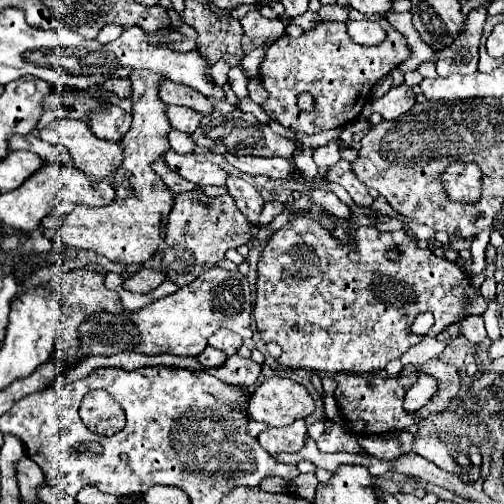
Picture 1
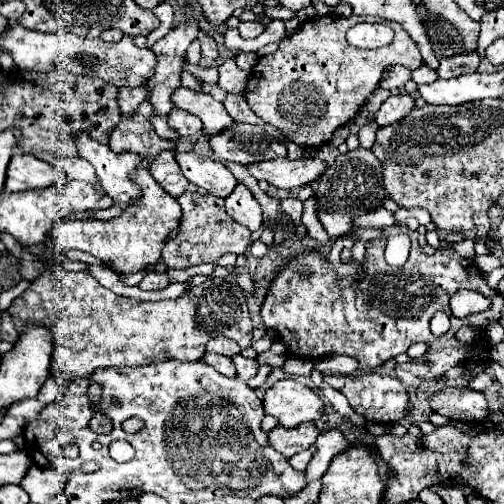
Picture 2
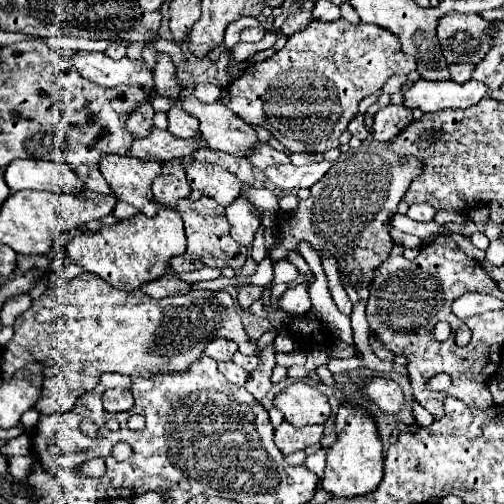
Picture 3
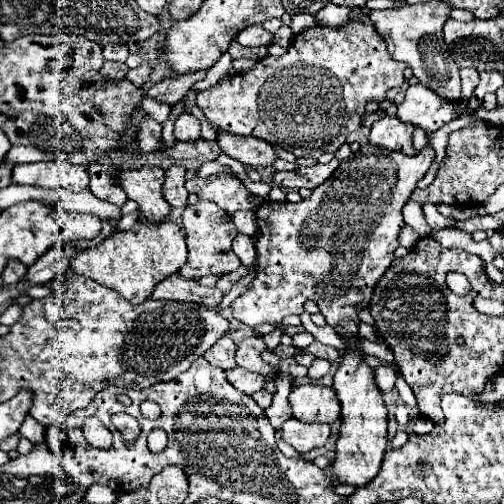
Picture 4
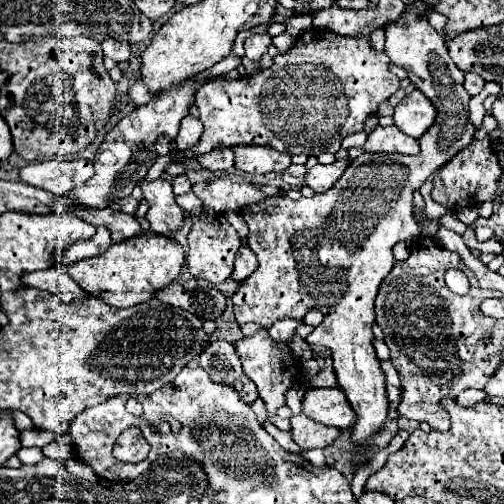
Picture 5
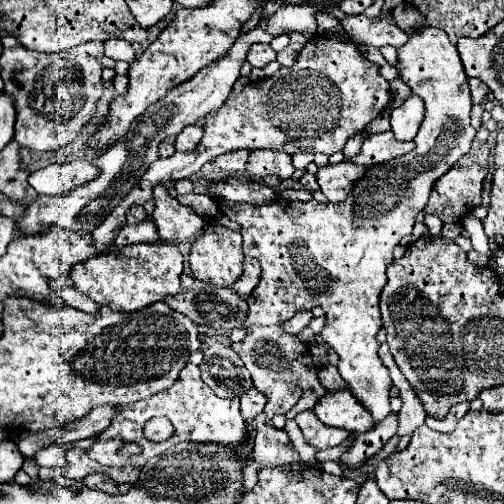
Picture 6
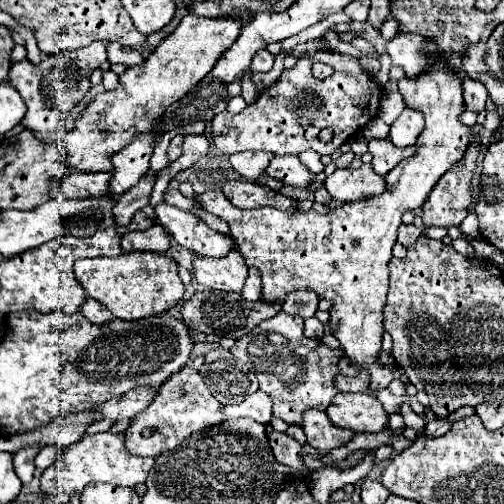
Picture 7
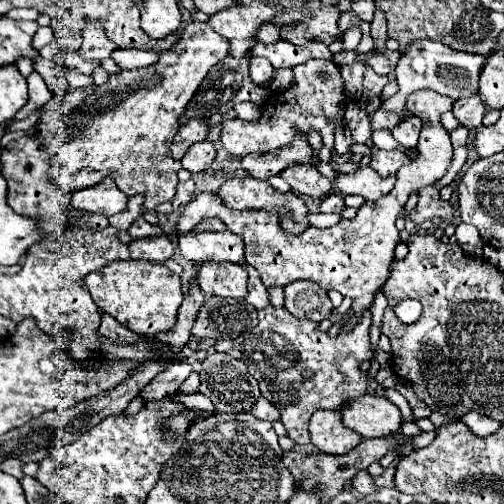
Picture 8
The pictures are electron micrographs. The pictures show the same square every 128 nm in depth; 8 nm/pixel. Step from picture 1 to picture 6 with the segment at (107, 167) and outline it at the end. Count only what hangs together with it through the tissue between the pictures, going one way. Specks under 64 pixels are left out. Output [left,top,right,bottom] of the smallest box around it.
[152,184,204,240]

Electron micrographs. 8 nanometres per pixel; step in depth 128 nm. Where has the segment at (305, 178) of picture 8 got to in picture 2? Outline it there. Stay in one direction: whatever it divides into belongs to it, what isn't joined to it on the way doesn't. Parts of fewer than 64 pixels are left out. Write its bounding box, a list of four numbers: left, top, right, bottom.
[172,86,232,136]

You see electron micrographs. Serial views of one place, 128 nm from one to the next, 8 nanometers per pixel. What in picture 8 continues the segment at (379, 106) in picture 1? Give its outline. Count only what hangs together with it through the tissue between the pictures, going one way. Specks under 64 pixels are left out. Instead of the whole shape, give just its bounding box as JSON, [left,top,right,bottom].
[370,146,410,178]

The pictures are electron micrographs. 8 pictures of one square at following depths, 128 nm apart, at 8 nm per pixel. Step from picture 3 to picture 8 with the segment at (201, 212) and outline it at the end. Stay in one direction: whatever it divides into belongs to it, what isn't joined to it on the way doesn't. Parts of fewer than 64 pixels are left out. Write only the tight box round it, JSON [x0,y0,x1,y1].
[198,262,248,298]

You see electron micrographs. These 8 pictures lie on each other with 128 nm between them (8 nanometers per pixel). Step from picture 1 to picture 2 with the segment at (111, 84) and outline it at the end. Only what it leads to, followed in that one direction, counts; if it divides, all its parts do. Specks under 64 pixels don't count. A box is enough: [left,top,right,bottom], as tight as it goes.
[118,88,148,114]

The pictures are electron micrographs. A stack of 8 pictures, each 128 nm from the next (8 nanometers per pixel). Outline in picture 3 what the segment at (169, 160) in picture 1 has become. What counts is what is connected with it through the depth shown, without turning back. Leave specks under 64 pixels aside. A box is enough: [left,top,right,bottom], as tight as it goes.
[186,160,240,206]

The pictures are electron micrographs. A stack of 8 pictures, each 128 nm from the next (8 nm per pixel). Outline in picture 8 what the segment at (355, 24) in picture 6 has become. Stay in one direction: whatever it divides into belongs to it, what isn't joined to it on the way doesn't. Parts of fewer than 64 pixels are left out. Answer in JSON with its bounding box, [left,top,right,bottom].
[380,40,486,114]

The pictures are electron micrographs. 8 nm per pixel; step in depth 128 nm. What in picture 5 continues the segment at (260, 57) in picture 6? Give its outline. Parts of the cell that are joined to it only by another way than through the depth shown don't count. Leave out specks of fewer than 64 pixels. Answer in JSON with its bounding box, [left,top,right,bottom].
[244,32,272,60]

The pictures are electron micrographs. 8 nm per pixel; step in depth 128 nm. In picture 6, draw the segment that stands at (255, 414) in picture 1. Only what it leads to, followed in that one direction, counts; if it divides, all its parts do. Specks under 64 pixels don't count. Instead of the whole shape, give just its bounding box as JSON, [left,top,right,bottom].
[312,390,374,434]

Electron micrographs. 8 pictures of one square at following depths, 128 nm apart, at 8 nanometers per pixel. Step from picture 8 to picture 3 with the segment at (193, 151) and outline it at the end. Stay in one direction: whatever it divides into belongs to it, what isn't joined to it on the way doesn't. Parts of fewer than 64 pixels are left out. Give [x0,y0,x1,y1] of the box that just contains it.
[168,102,198,138]

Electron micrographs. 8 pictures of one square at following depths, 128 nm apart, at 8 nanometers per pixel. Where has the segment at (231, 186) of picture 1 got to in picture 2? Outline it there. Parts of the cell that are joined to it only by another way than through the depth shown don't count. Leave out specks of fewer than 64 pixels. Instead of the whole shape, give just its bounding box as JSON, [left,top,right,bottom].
[226,182,262,232]

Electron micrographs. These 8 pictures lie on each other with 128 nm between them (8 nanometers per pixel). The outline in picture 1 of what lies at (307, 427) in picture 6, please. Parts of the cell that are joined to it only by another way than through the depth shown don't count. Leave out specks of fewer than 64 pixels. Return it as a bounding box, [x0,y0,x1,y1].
[258,420,306,456]

